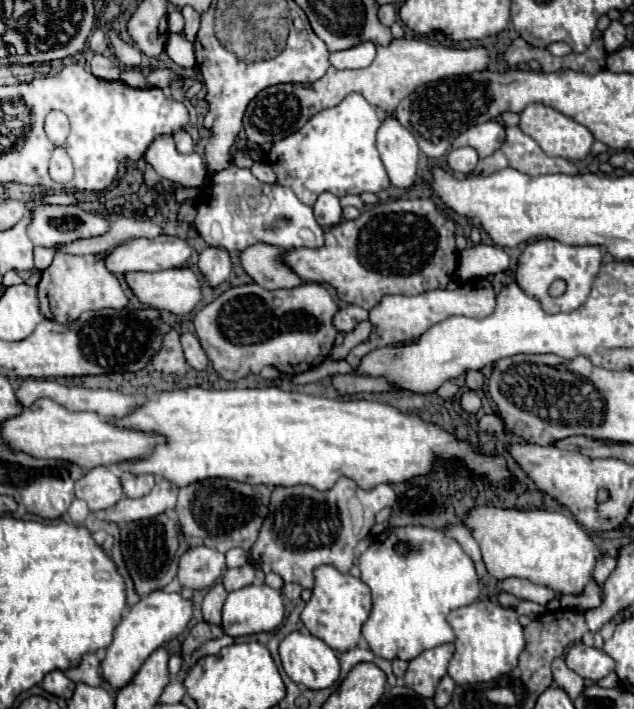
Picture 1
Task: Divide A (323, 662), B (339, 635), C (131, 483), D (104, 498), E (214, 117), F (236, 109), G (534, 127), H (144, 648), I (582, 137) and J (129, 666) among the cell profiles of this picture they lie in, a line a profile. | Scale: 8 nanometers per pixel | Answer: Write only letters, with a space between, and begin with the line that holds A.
A
B
C
D
E F
G I
H J

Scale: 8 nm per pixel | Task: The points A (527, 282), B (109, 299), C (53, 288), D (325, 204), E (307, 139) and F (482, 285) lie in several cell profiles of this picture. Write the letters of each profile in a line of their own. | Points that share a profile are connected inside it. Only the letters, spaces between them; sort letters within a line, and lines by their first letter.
A
B C
D
E
F

